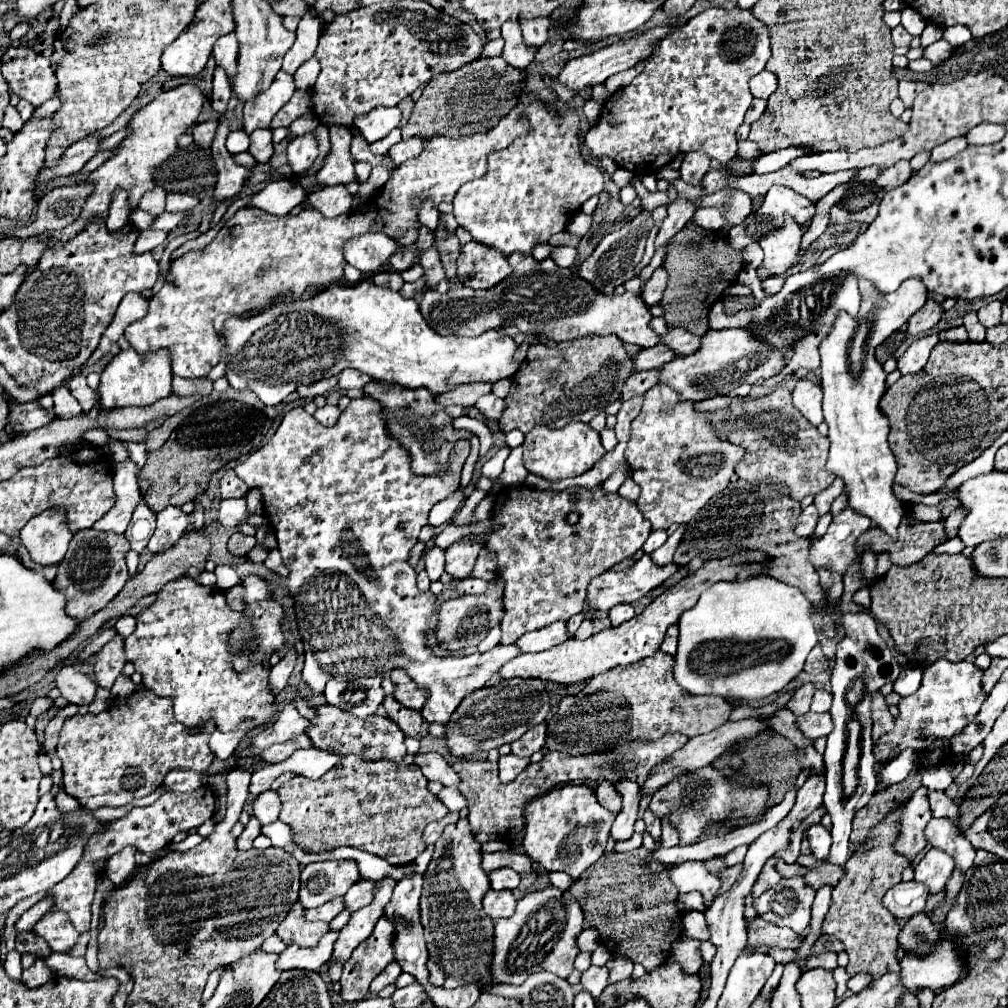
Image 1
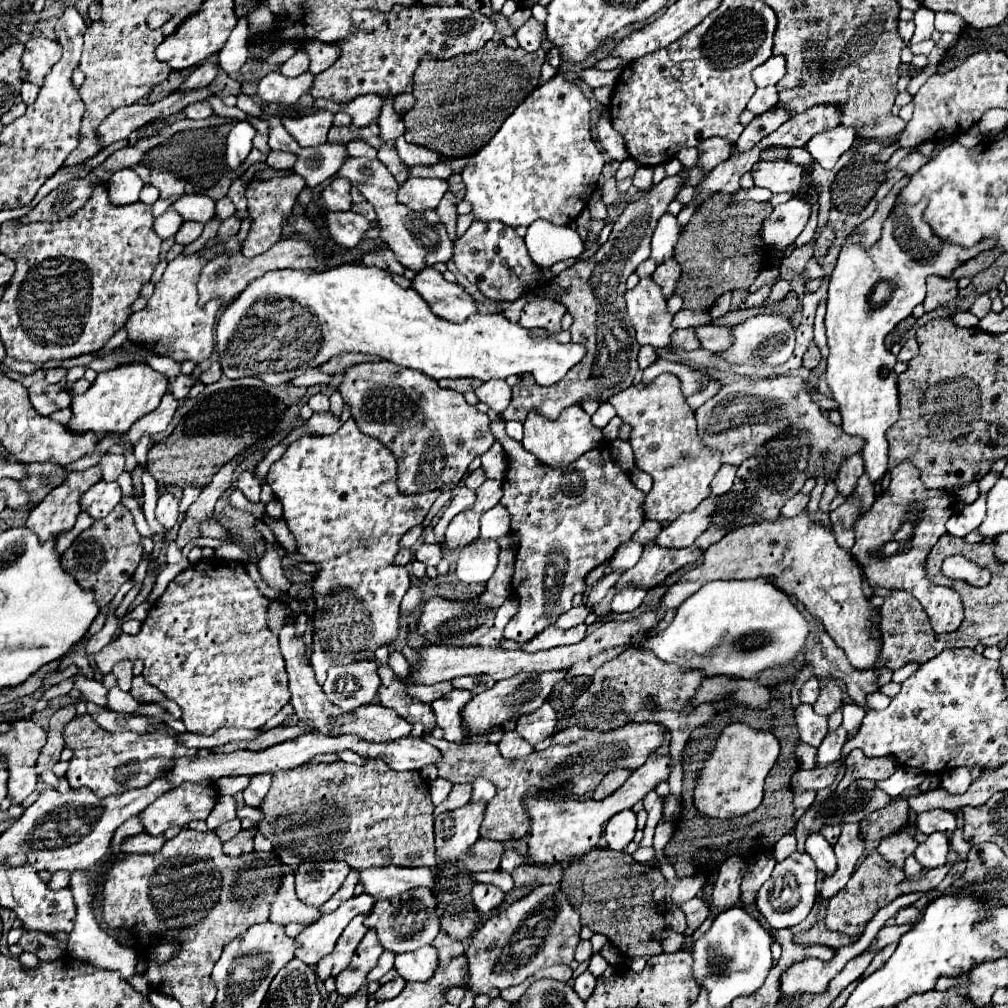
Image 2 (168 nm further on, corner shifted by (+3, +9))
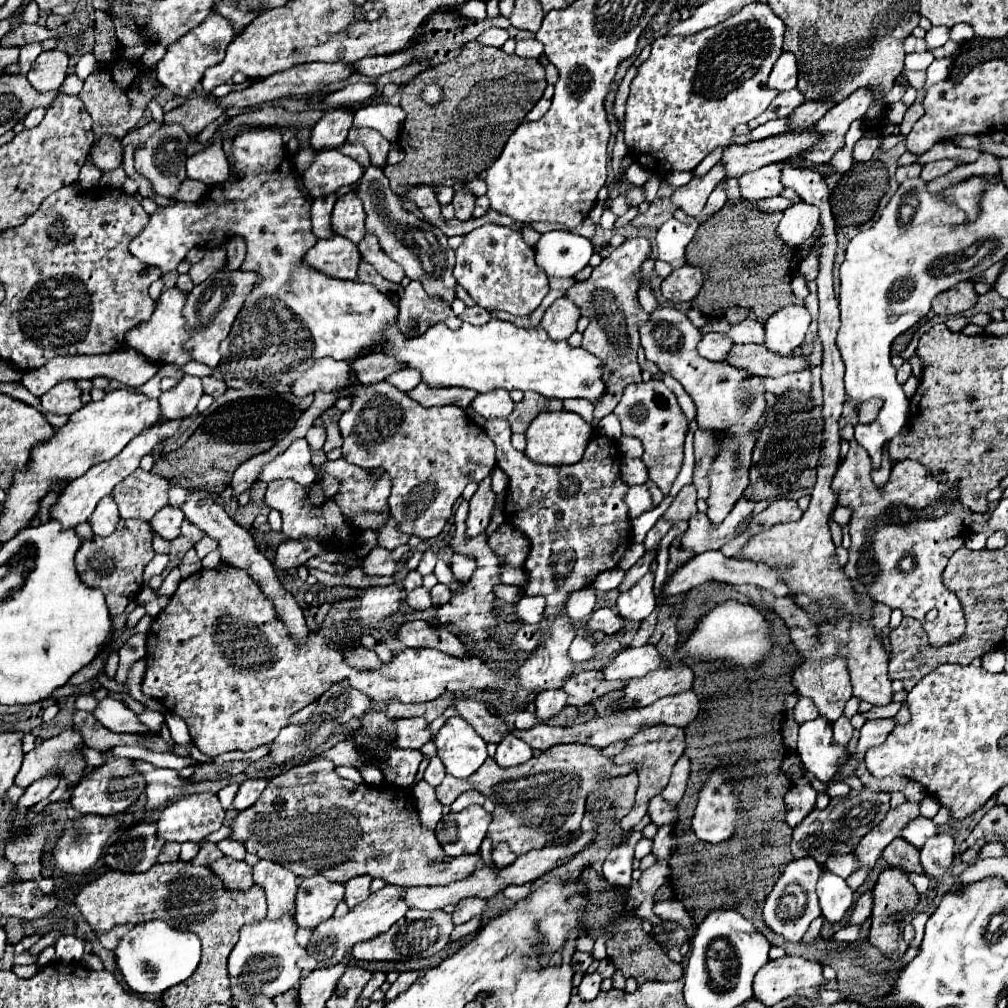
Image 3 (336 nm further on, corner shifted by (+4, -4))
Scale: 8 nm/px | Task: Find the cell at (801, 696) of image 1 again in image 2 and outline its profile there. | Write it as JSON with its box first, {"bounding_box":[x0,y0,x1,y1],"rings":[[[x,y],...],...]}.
{"bounding_box":[796,705,828,747],"rings":[[[800,705],[796,709],[796,727],[804,743],[818,747],[828,733],[828,717],[816,715],[810,705]]]}

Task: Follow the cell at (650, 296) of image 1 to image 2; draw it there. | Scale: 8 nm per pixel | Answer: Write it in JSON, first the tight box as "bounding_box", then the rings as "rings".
{"bounding_box":[654,259,680,297],"rings":[[[666,259],[666,261],[662,261],[660,265],[658,265],[658,269],[654,271],[654,281],[662,287],[662,291],[666,293],[666,297],[670,297],[672,293],[674,293],[674,287],[676,287],[676,283],[678,283],[678,279],[680,279],[680,265],[678,265],[678,261],[676,259]]]}

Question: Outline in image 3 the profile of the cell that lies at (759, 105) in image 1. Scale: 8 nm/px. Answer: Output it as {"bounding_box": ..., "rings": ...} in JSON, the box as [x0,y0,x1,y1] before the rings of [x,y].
{"bounding_box":[749,88,805,130],"rings":[[[797,88],[787,90],[787,92],[781,92],[781,94],[769,104],[769,108],[767,108],[765,112],[761,112],[757,118],[753,118],[753,120],[749,122],[749,128],[753,130],[753,128],[757,128],[757,126],[761,126],[761,124],[765,124],[765,122],[769,122],[769,120],[773,120],[773,118],[785,118],[785,116],[789,116],[799,104],[803,104],[803,100],[805,100],[805,96],[803,96]]]}

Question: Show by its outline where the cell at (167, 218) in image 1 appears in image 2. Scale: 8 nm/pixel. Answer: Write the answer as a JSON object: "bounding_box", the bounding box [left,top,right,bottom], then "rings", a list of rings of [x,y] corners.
{"bounding_box":[172,195,214,223],"rings":[[[182,195],[172,207],[186,219],[208,223],[214,217],[214,201],[208,195]]]}

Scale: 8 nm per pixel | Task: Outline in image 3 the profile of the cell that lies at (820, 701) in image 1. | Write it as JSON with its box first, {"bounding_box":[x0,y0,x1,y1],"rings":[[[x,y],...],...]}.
{"bounding_box":[793,696,819,724],"rings":[[[799,696],[799,702],[797,702],[797,706],[793,708],[793,712],[795,712],[795,720],[797,720],[799,724],[809,722],[809,720],[813,720],[813,718],[819,716],[819,710],[817,710],[815,702],[813,702],[811,698],[805,698],[805,696]]]}

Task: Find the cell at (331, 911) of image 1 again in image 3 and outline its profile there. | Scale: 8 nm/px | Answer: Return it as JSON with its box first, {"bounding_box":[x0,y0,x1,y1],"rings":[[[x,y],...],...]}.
{"bounding_box":[345,876,371,908],"rings":[[[355,876],[351,878],[345,886],[347,886],[347,892],[345,892],[345,904],[349,908],[357,906],[359,902],[363,902],[367,896],[369,896],[369,884],[371,884],[371,878],[369,876]]]}

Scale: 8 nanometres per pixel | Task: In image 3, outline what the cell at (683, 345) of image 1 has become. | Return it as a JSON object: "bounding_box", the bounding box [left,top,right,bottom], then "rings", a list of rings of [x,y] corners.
{"bounding_box":[723,344,809,376],"rings":[[[735,344],[723,362],[729,362],[739,370],[749,370],[749,374],[755,376],[781,376],[809,366],[807,358],[779,356],[761,344]]]}

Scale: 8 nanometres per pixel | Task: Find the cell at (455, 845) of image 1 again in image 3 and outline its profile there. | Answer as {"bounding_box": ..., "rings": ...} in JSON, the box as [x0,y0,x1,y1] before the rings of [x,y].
{"bounding_box":[435,806,491,856],"rings":[[[469,806],[457,814],[445,814],[435,828],[435,836],[449,856],[477,854],[489,822],[491,814],[483,806]]]}

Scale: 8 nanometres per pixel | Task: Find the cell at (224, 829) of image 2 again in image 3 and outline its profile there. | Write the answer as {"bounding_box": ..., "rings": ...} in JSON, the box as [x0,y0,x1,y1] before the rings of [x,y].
{"bounding_box":[217,838,247,860],"rings":[[[225,838],[225,840],[217,842],[217,846],[219,846],[219,850],[221,850],[225,856],[233,856],[235,860],[243,860],[245,854],[247,854],[245,846],[241,846],[237,840],[231,840],[231,838]]]}

